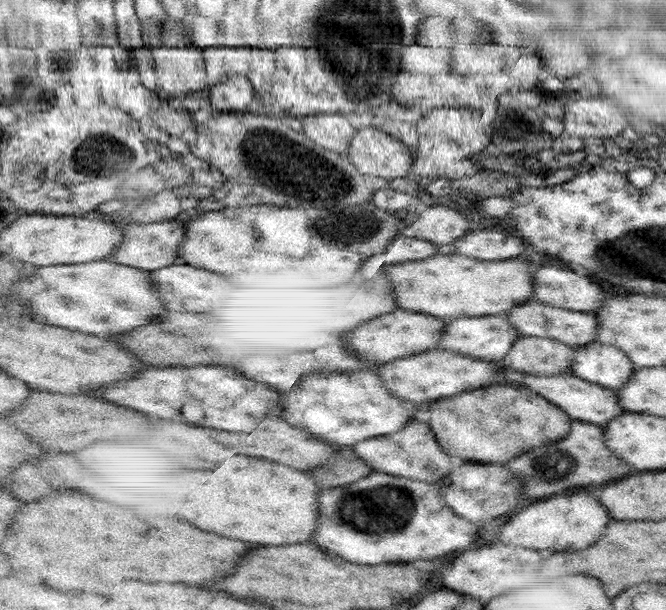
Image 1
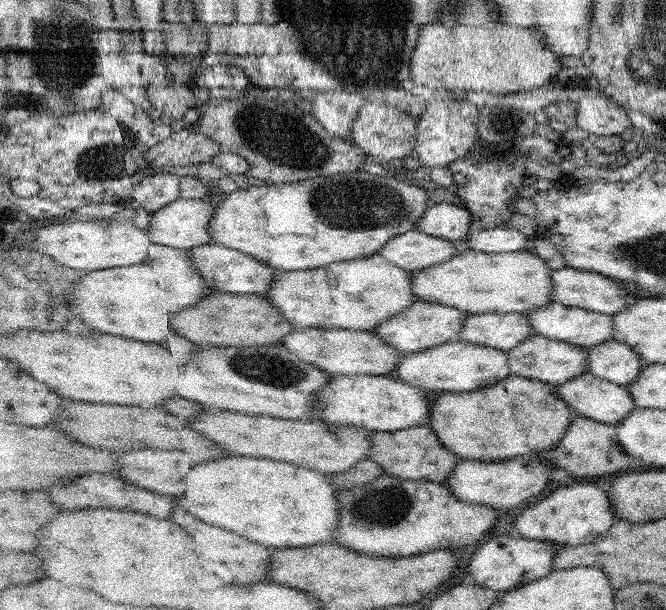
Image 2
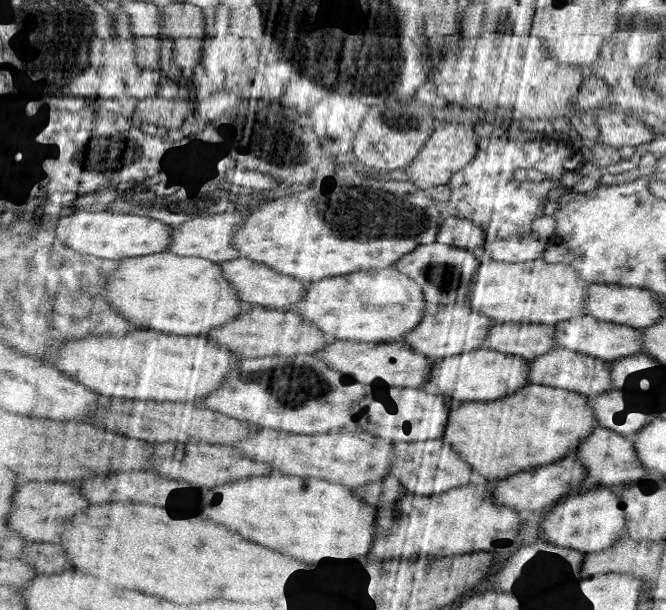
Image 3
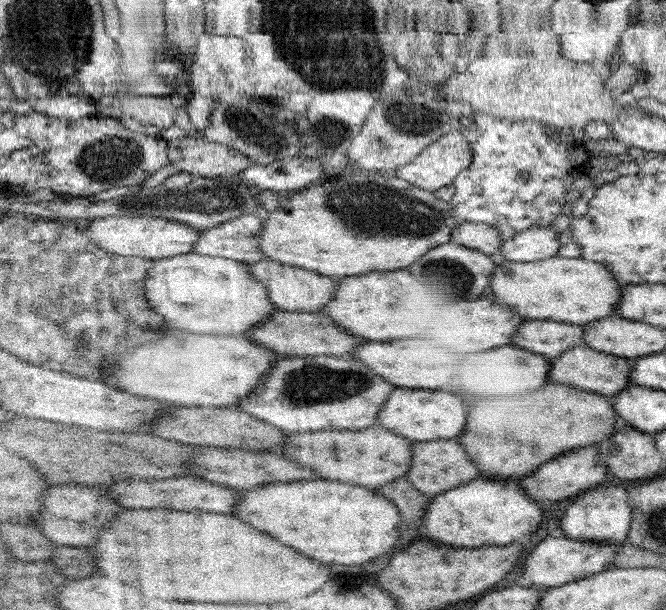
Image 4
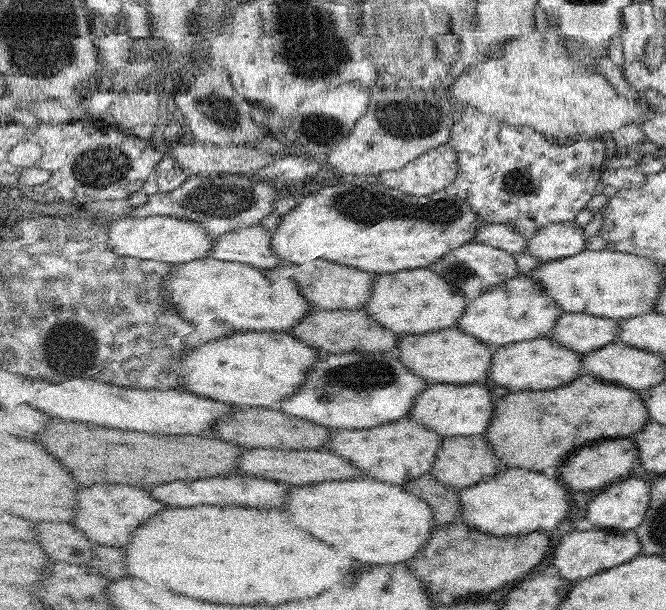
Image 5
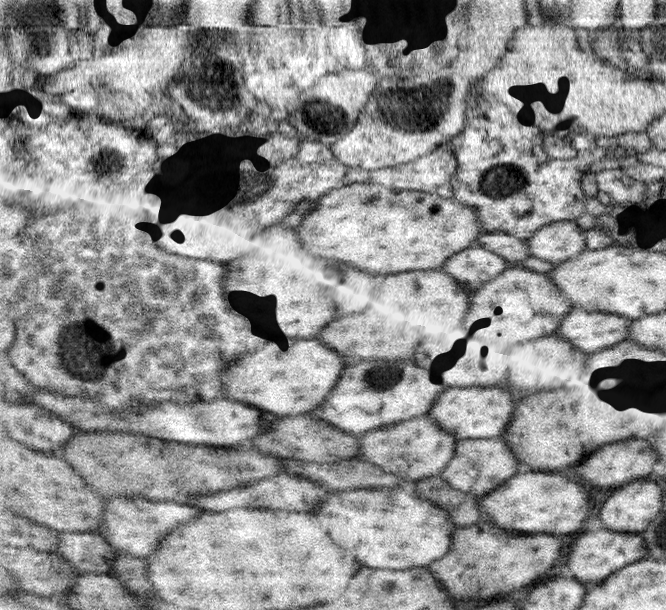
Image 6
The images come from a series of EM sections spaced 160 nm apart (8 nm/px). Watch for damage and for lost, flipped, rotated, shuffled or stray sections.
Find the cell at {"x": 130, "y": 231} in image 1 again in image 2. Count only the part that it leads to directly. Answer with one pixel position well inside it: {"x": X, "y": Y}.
{"x": 185, "y": 223}

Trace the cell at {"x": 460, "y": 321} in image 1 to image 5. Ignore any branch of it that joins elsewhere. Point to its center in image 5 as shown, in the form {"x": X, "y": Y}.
{"x": 583, "y": 333}

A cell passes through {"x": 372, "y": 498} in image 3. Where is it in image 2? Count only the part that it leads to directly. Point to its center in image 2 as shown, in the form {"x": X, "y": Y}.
{"x": 368, "y": 470}

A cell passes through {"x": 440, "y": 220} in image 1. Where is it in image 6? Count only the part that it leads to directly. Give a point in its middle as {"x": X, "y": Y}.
{"x": 515, "y": 250}

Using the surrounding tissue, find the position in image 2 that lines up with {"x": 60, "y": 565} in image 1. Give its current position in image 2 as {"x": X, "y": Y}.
{"x": 69, "y": 568}

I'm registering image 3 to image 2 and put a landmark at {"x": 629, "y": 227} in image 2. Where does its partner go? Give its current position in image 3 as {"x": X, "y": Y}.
{"x": 631, "y": 239}

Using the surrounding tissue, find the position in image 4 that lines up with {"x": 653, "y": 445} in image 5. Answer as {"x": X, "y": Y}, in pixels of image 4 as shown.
{"x": 644, "y": 449}

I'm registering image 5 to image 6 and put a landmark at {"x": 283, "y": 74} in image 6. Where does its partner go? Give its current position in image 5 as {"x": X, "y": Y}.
{"x": 281, "y": 81}

